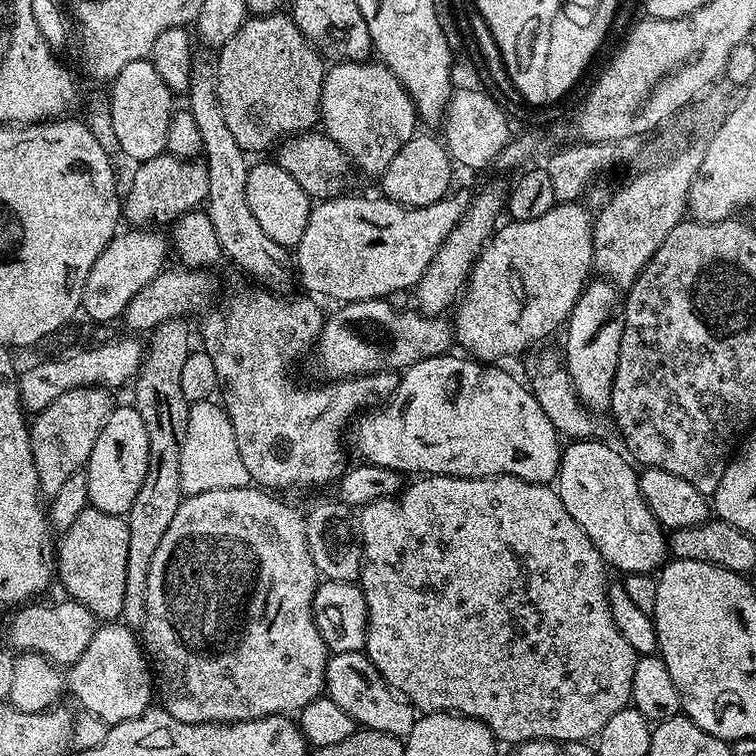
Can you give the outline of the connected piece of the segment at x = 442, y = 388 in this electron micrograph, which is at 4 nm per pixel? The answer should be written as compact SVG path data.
M463 355L426 358L403 369L395 392L383 406L368 410L355 421L359 459L405 474L425 476L517 476L526 482L548 484L560 470L562 437L538 406L534 394L500 366Z

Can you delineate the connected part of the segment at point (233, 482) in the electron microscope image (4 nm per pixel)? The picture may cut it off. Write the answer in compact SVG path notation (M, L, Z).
M199 400L191 405L179 458L179 472L181 493L187 496L206 493L208 490L244 488L251 483L249 471L243 465L242 456L238 452L233 424L223 405L217 401Z

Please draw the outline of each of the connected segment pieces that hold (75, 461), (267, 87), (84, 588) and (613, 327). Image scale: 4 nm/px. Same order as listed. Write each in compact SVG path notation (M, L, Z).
M106 387L72 389L62 394L62 398L54 398L46 410L35 413L30 424L32 453L40 490L45 497L58 494L66 478L87 465L90 450L94 450L94 442L98 442L98 434L102 434L102 426L106 426L106 418L110 418L112 413L112 396L113 393Z
M291 15L252 16L245 20L238 34L234 34L234 38L219 49L216 58L218 106L222 110L222 118L226 118L230 134L234 134L234 142L242 146L244 153L253 154L264 152L268 147L271 149L287 137L315 129L320 118L325 71L325 65L300 33Z
M89 506L78 514L74 526L62 533L58 544L58 584L65 588L67 595L86 606L96 615L97 621L112 622L123 614L123 599L126 593L127 542L130 541L130 530L124 516L106 514L102 510Z
M593 279L585 284L584 292L568 316L568 323L562 332L562 363L572 379L572 389L593 414L607 413L612 406L614 378L618 370L618 354L624 329L624 302L621 289L612 281Z

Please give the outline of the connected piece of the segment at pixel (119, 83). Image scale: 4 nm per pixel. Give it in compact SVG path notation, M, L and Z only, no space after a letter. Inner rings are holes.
M151 59L127 63L110 81L110 95L110 113L115 137L118 138L123 155L129 156L132 162L165 155L174 111L174 93L166 86L166 82L162 82L158 70L154 70Z

